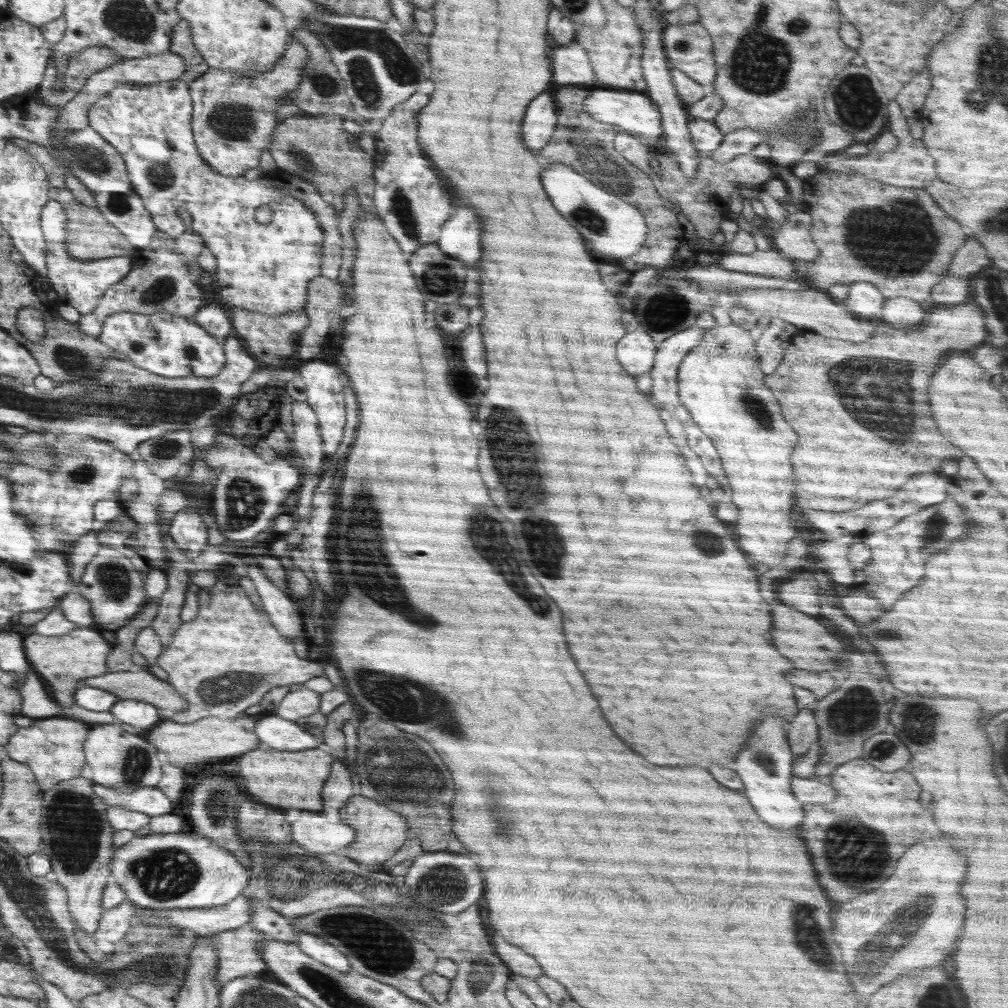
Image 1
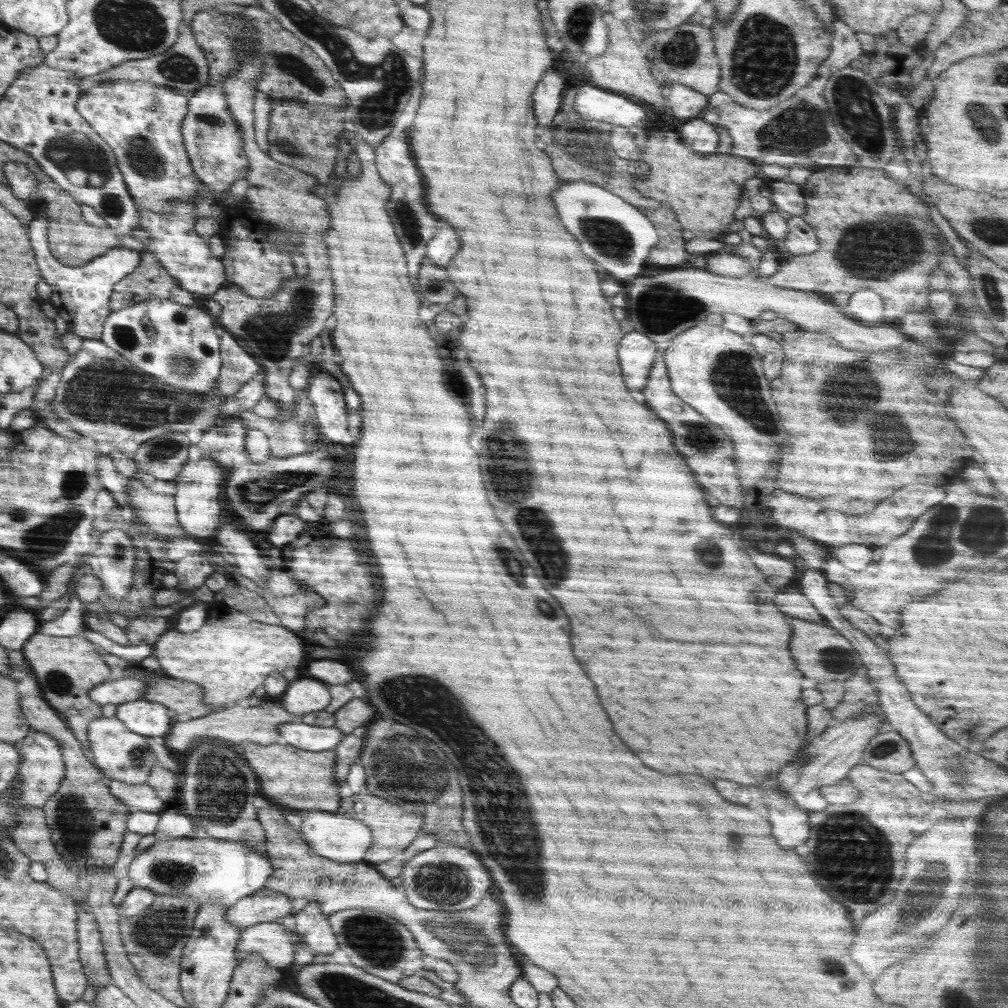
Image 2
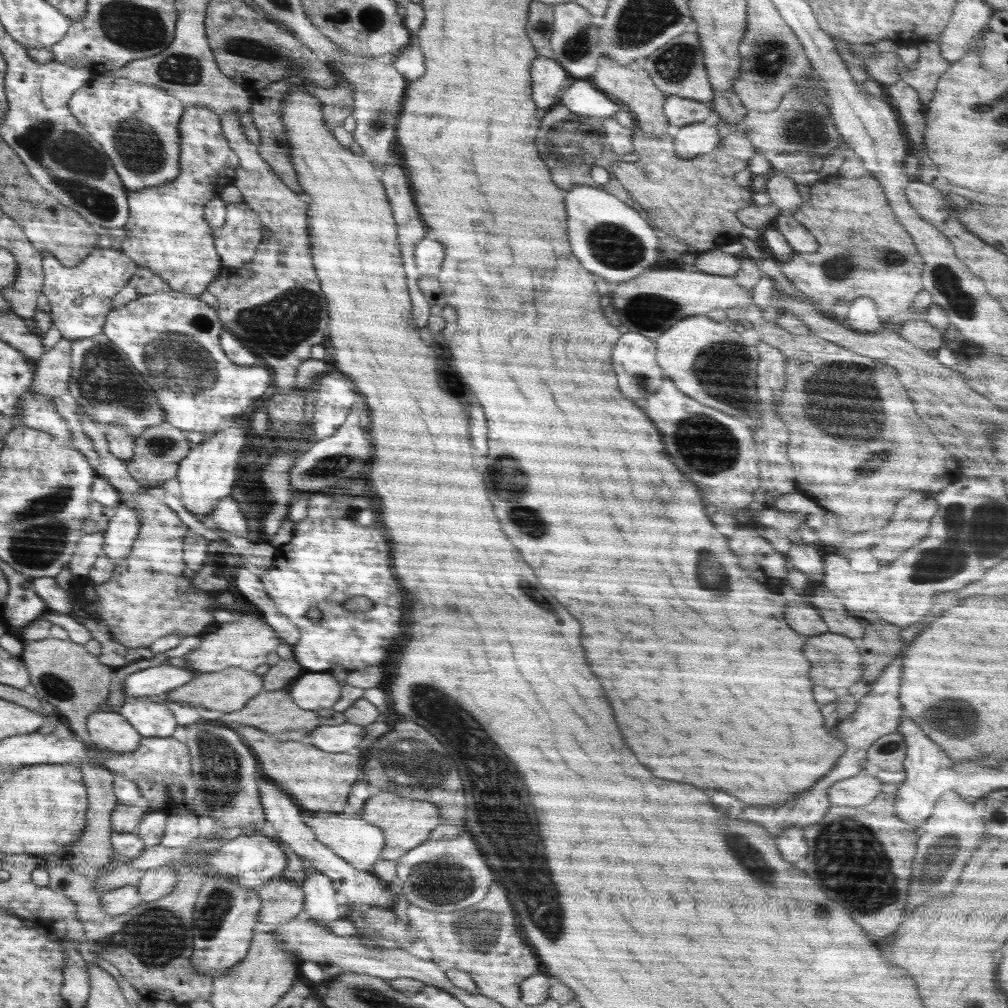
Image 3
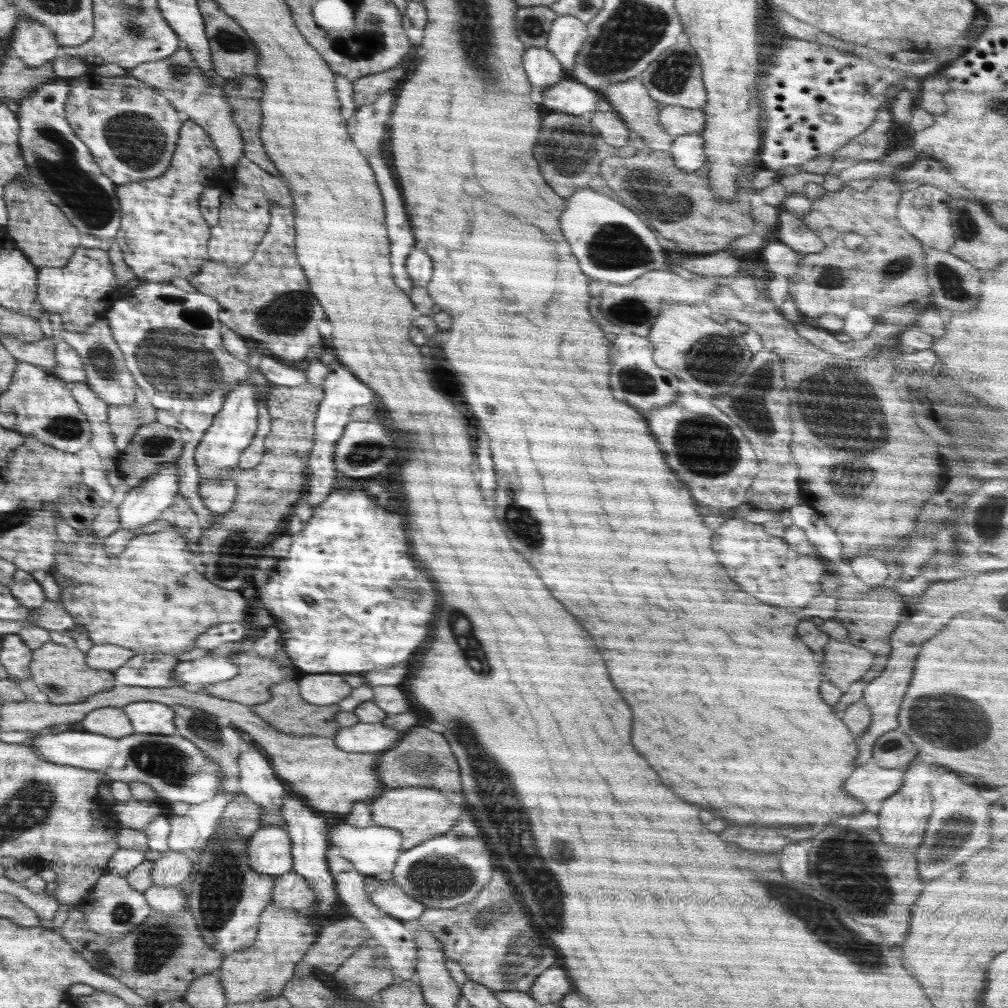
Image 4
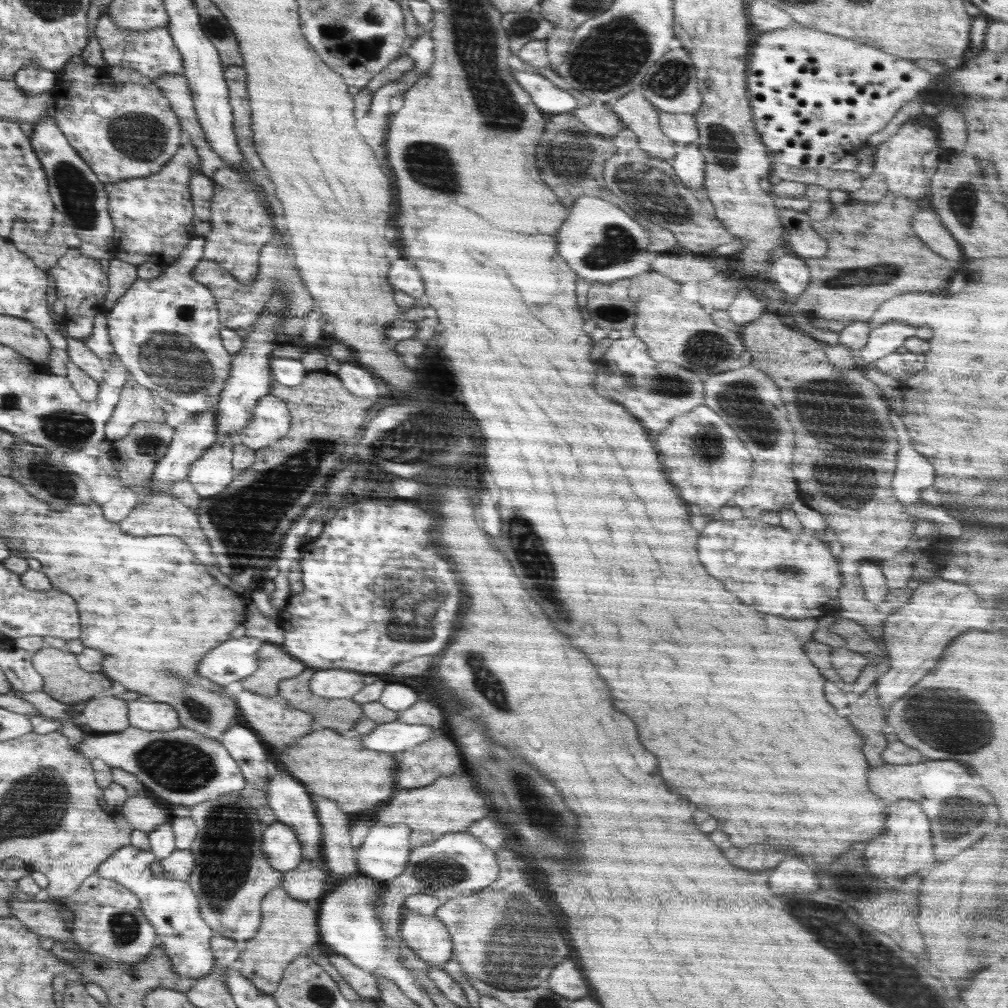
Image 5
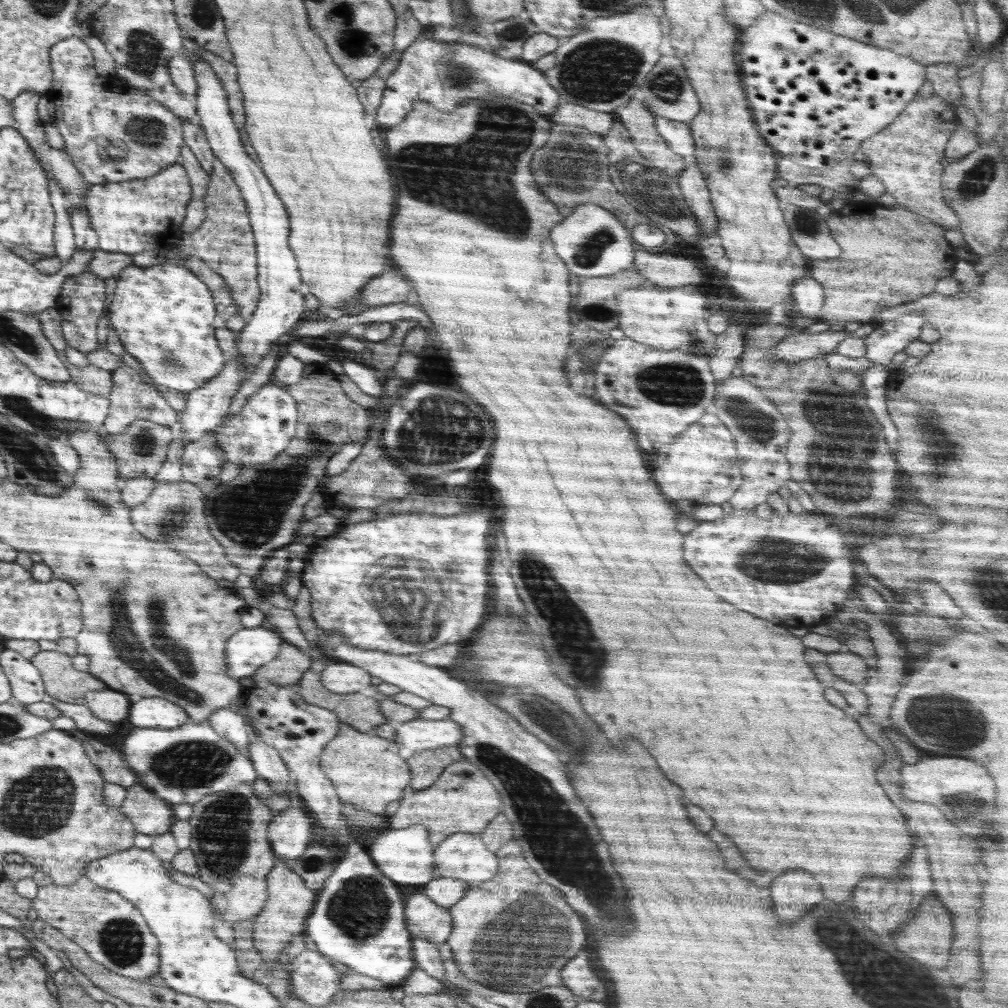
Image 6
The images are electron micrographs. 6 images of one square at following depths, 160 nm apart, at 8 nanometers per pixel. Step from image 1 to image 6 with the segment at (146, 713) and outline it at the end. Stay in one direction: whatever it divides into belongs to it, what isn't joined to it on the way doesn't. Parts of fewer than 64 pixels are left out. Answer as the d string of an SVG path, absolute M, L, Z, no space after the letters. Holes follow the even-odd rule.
M135 698L130 706L130 724L136 728L171 729L183 725L188 714L163 698Z

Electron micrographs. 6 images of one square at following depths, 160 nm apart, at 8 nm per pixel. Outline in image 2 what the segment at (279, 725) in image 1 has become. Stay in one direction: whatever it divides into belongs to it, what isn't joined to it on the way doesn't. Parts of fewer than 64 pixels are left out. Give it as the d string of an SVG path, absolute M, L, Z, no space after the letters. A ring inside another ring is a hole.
M301 720L284 723L277 728L277 731L278 744L288 744L315 753L333 750L344 738L343 732L334 726L322 728L304 724Z

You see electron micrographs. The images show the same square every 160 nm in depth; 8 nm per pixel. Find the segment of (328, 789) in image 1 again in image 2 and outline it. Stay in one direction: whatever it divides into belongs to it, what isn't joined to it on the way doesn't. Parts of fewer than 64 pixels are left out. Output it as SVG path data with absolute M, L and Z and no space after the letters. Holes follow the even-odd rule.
M355 728L333 748L336 753L336 766L338 766L338 770L334 770L334 774L336 774L335 782L338 782L340 786L340 790L338 790L340 794L342 786L345 786L347 781L349 767L358 759L362 752L364 740L364 728Z

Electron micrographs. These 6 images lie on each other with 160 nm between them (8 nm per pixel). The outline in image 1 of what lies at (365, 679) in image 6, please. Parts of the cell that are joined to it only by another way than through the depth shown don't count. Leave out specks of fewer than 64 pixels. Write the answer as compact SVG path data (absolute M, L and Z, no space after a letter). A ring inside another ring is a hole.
M302 687L302 689L290 691L272 713L284 718L284 720L295 721L316 713L320 699L321 694Z

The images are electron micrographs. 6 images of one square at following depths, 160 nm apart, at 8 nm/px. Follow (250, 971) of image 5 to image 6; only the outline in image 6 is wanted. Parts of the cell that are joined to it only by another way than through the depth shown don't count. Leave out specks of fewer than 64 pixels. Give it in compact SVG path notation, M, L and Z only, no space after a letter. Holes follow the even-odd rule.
M276 860L267 876L268 898L263 909L253 919L253 942L268 967L272 967L276 957L280 957L281 952L292 944L293 936L305 934L306 921L317 899L317 892L310 890L304 881L291 866L279 860Z

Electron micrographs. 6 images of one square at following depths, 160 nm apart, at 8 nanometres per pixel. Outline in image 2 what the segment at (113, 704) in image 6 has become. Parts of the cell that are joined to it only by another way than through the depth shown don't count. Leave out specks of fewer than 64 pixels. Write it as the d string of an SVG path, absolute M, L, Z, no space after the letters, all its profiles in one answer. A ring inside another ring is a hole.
M100 717L91 722L87 729L89 751L96 758L93 766L107 776L107 780L119 780L126 784L144 784L151 770L158 764L146 736L136 734L116 717Z

